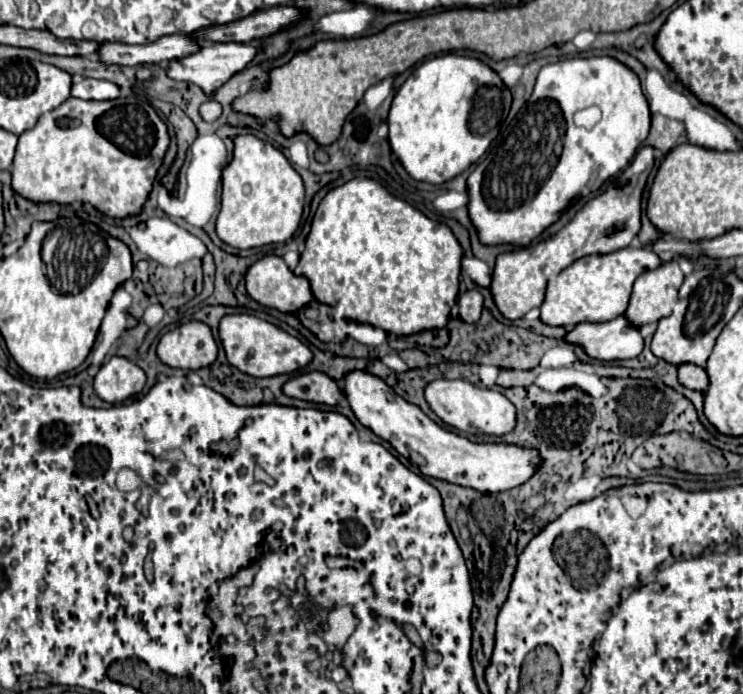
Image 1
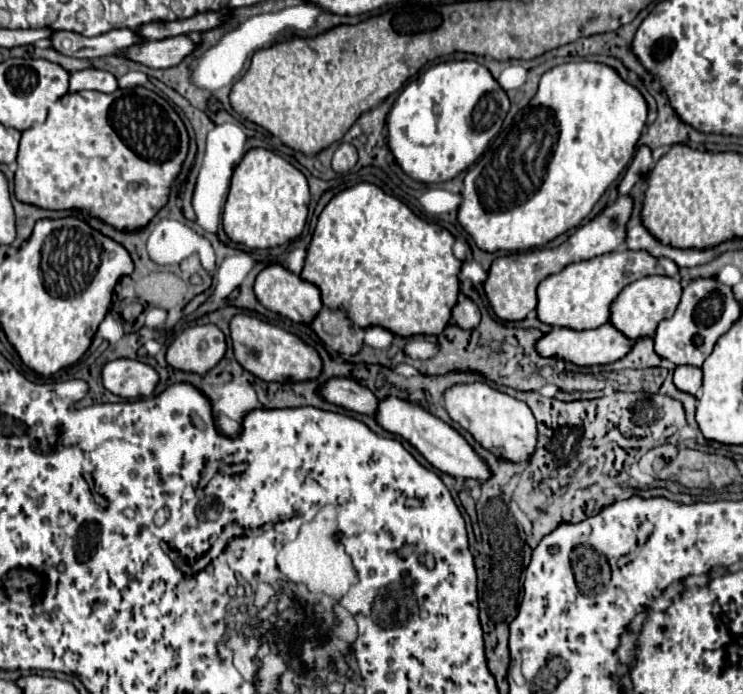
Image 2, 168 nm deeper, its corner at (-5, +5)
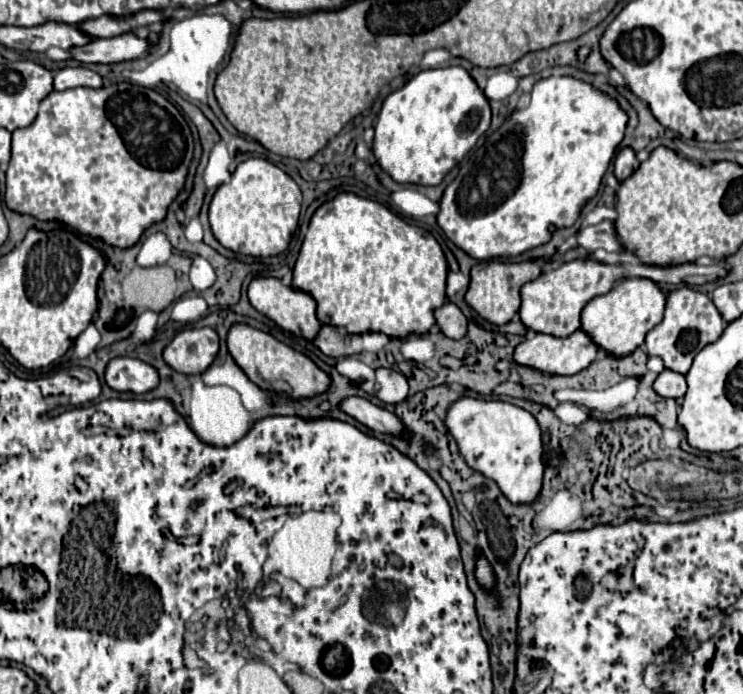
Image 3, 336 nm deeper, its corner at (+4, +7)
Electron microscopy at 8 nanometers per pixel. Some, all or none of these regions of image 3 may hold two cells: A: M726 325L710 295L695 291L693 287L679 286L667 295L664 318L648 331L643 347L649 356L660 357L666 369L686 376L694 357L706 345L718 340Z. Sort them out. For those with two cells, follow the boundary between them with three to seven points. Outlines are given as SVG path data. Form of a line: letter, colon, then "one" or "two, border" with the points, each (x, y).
A: one

